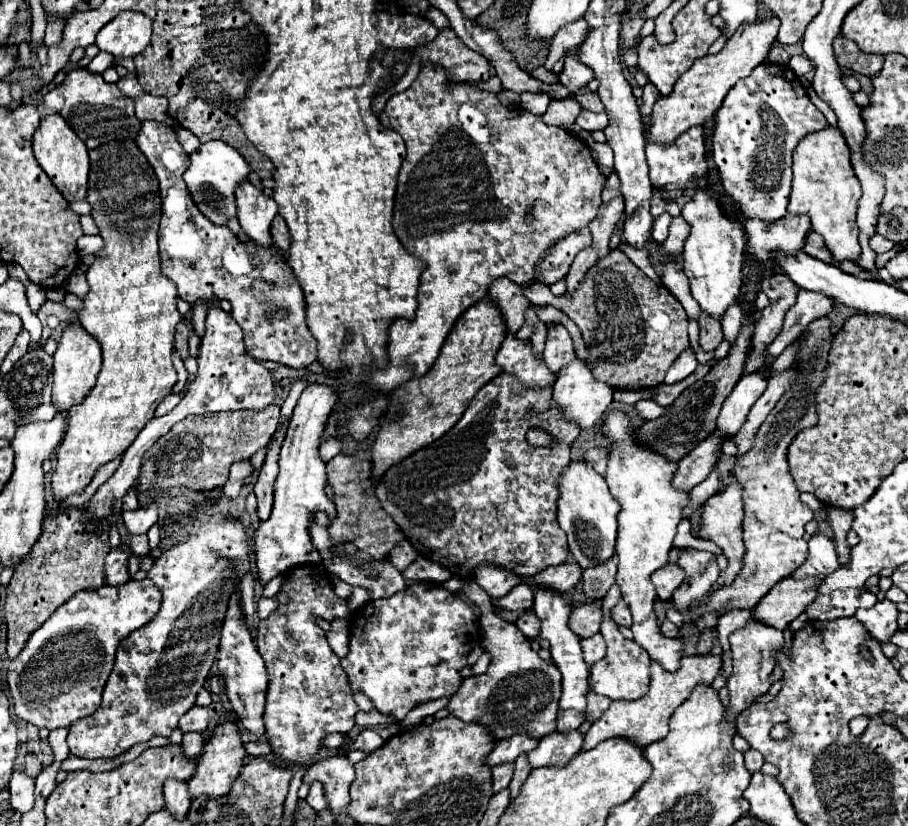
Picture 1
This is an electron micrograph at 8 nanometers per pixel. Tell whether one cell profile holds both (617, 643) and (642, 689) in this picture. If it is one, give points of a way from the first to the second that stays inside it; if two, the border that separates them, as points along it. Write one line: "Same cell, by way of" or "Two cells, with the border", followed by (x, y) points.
Same cell, by way of (612, 655)

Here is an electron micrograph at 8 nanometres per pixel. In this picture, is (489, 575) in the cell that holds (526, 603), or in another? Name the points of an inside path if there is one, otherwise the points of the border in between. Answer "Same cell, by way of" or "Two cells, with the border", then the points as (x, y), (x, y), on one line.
Two cells, with the border (492, 600), (502, 598), (502, 596), (505, 596), (508, 592), (510, 592), (510, 590), (513, 590), (516, 586), (519, 586), (523, 583)

